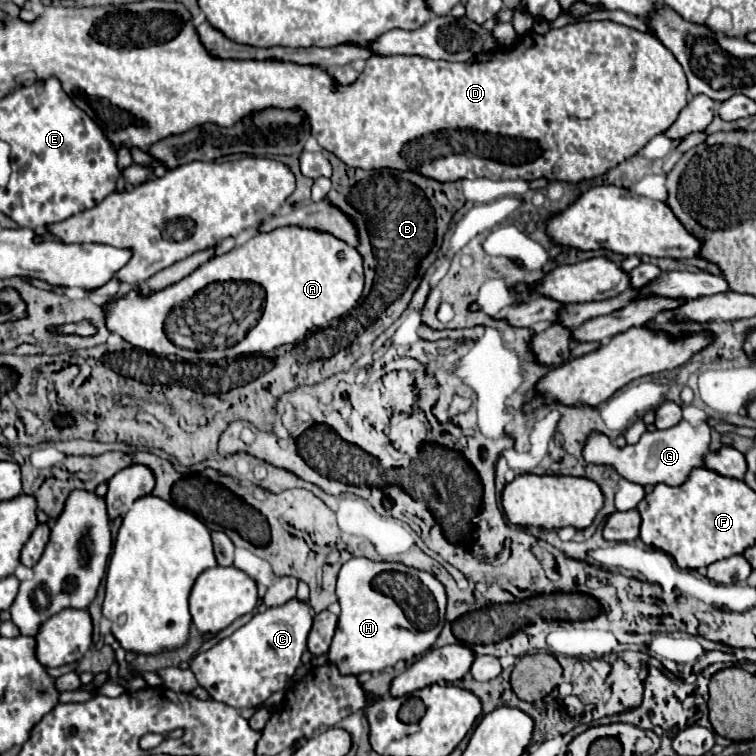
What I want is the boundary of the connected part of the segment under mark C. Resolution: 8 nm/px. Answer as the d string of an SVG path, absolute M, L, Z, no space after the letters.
M292 599L280 607L256 613L230 637L194 657L190 661L190 669L214 701L220 701L234 709L256 707L264 703L272 693L286 687L286 681L294 675L300 665L300 657L306 651L310 627L310 607L298 599Z

